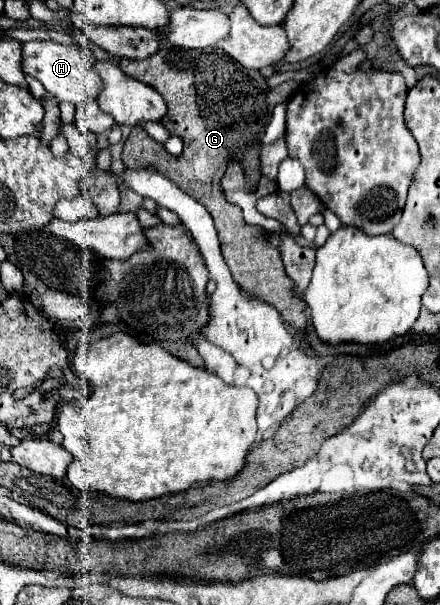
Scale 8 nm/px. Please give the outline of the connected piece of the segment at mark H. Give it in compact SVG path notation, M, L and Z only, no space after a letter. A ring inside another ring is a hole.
M33 40L23 44L23 60L21 60L23 72L35 76L45 86L47 92L53 92L59 98L59 102L79 104L85 98L97 98L101 94L103 80L93 68L93 64L97 64L95 56L81 46L59 44L53 40Z

